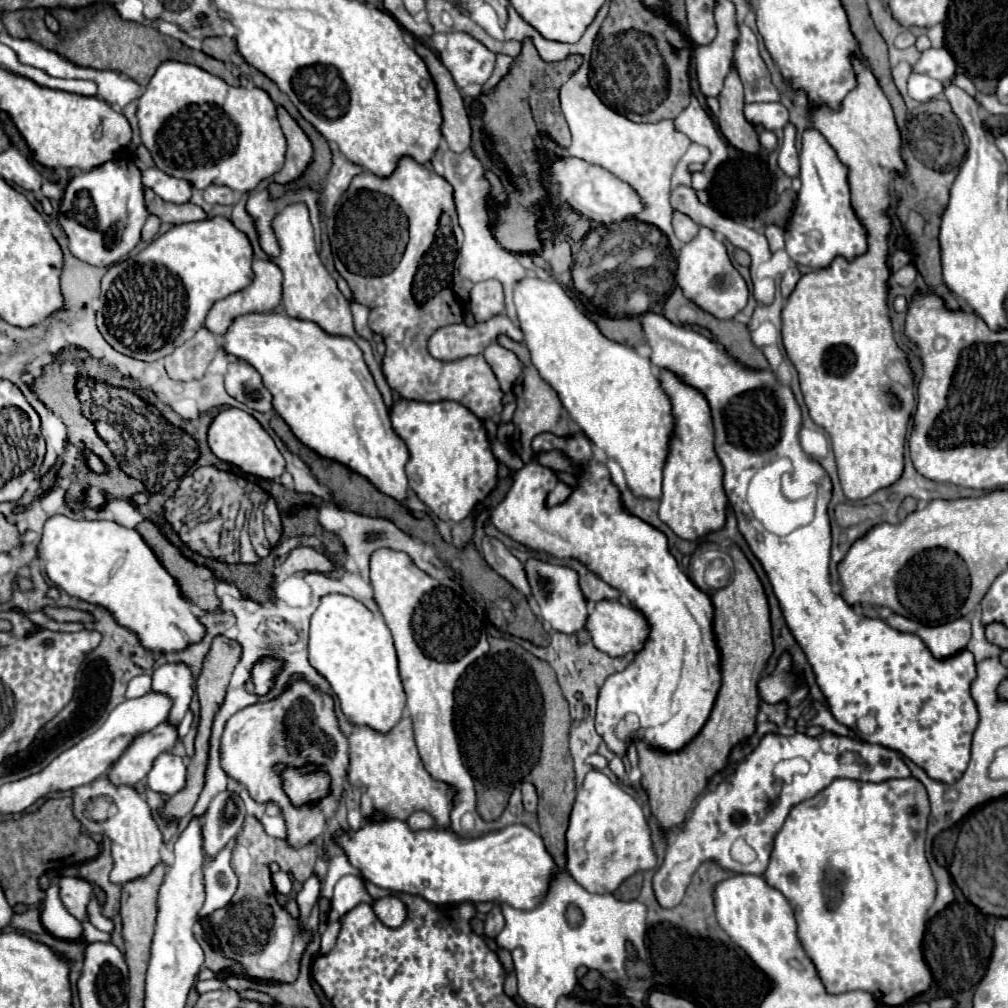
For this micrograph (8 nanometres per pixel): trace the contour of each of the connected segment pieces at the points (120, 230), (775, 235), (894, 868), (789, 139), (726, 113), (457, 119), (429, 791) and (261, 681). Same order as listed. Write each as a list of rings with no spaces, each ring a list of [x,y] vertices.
[[[129,158],[107,160],[97,168],[75,172],[59,206],[59,224],[67,234],[71,254],[93,266],[121,262],[139,244],[141,228],[149,216],[143,188],[141,170]]]
[[[767,226],[765,228],[765,238],[769,242],[771,252],[777,252],[781,248],[785,248],[785,240],[783,240],[783,230],[777,226]]]
[[[835,778],[821,794],[813,796],[811,800],[805,800],[791,808],[783,828],[775,836],[775,848],[769,860],[769,870],[765,872],[765,880],[769,886],[783,892],[783,896],[789,900],[791,908],[795,910],[797,920],[797,936],[801,940],[801,946],[805,948],[805,954],[815,964],[817,974],[829,994],[841,994],[851,990],[863,990],[875,996],[879,1004],[885,1006],[901,1006],[909,1002],[913,996],[923,994],[931,986],[931,972],[925,964],[923,952],[921,952],[921,940],[925,934],[925,914],[931,908],[937,892],[935,878],[931,874],[929,862],[925,858],[925,832],[927,832],[927,818],[929,818],[929,798],[925,786],[917,778],[905,778],[905,780],[885,780],[885,782],[857,782],[849,778]]]
[[[787,122],[783,126],[783,142],[781,142],[779,156],[777,156],[777,166],[789,178],[799,176],[799,158],[797,158],[797,148],[795,148],[795,132],[797,130],[791,122]]]
[[[731,68],[731,72],[725,78],[725,86],[719,94],[721,112],[717,116],[717,124],[721,134],[733,144],[737,150],[747,154],[759,152],[759,140],[753,124],[749,124],[743,116],[743,86],[737,76],[737,70]]]
[[[415,40],[413,50],[425,60],[429,74],[435,82],[437,98],[439,98],[439,106],[441,106],[441,114],[443,114],[441,134],[443,134],[445,142],[449,144],[449,148],[453,152],[467,150],[471,146],[471,126],[469,126],[469,118],[467,118],[467,112],[463,106],[463,98],[461,98],[453,78],[449,76],[447,68],[441,64],[439,56],[431,48],[427,48],[423,42]]]
[[[403,716],[385,734],[369,726],[355,726],[349,736],[349,754],[349,782],[353,786],[365,788],[361,796],[363,820],[375,814],[383,814],[385,820],[407,820],[413,812],[425,810],[433,816],[437,826],[447,828],[451,824],[449,814],[453,810],[455,790],[449,784],[433,780],[433,776],[429,776],[429,772],[421,764],[409,716]]]
[[[267,656],[263,660],[257,662],[253,674],[251,674],[251,684],[253,684],[253,692],[259,696],[265,696],[265,692],[269,692],[271,688],[271,678],[275,676],[277,668],[281,666],[281,662],[273,656]]]

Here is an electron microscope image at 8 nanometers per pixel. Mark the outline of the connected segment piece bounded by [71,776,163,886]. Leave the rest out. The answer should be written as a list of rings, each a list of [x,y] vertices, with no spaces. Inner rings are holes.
[[[99,776],[91,784],[85,784],[81,788],[73,788],[73,816],[81,822],[81,826],[91,834],[105,834],[111,840],[111,856],[113,856],[113,872],[111,880],[115,884],[125,884],[129,880],[135,880],[139,876],[145,876],[151,872],[151,868],[161,862],[161,842],[163,836],[157,828],[157,822],[151,814],[149,804],[145,798],[133,788],[133,786],[115,786],[111,784],[109,776]],[[93,798],[105,798],[109,804],[109,812],[103,814],[103,820],[99,820],[99,812],[93,806]]]

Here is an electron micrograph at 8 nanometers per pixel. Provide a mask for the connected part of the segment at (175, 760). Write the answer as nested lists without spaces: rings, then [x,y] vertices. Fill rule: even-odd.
[[[169,752],[161,754],[151,772],[147,774],[147,784],[151,790],[161,792],[165,796],[177,794],[185,786],[185,762],[179,756],[173,756]]]

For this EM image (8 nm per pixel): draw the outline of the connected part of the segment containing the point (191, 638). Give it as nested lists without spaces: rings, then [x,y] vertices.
[[[53,516],[45,522],[37,558],[45,562],[45,572],[53,584],[63,588],[69,596],[81,598],[91,604],[101,604],[115,614],[121,626],[131,628],[141,644],[153,652],[177,652],[203,638],[205,626],[191,612],[191,604],[179,594],[179,584],[161,566],[153,550],[145,544],[137,530],[125,528],[109,520],[71,520],[67,516]]]

